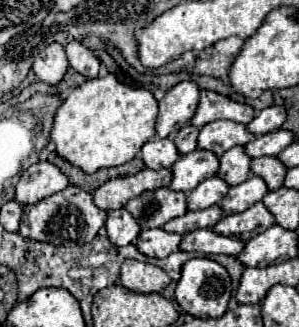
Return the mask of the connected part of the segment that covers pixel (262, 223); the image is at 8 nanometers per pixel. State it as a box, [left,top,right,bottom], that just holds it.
[213,203,275,241]

